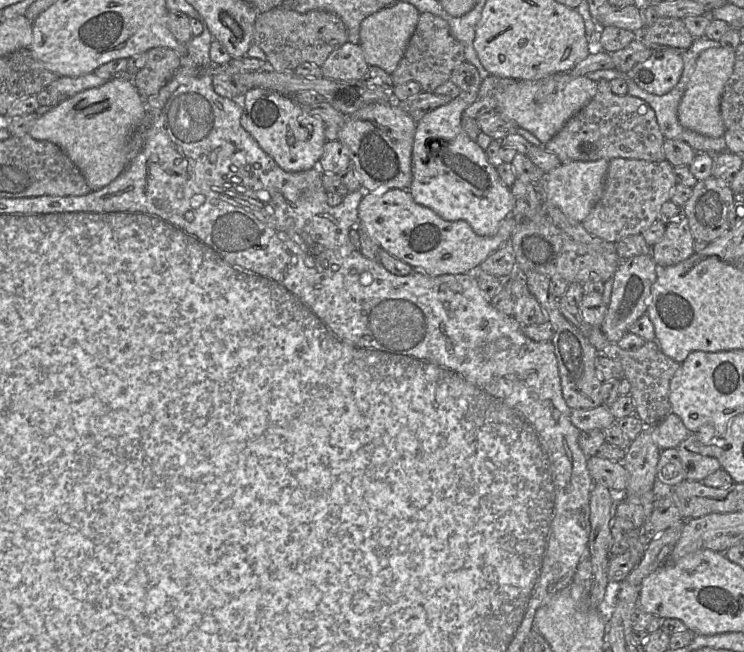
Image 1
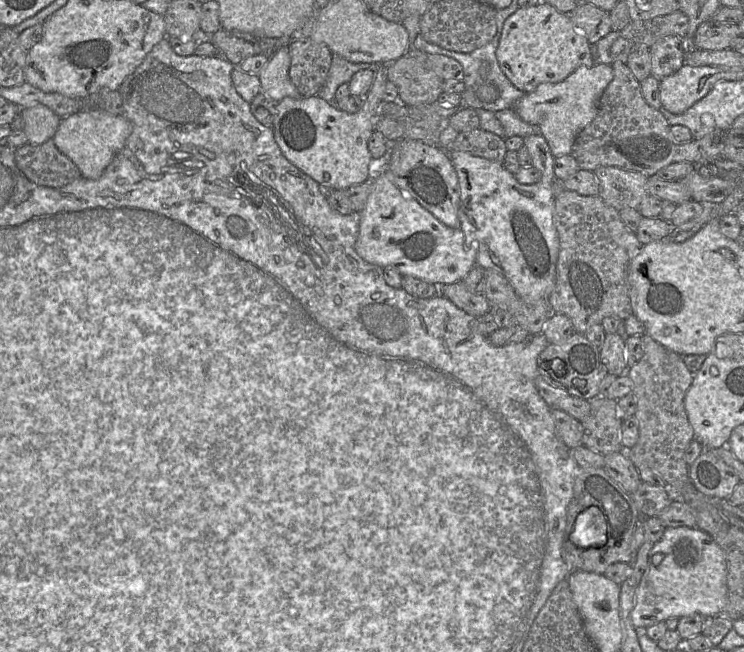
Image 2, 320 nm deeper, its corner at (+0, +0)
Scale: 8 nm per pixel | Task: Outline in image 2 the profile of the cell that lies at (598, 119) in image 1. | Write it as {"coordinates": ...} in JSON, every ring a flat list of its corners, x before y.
{"coordinates":[[614,61,611,66,613,79,600,98,598,113,578,134,572,146,570,155,580,169,595,171,602,166,613,166,650,177,672,163,688,162,697,166,723,158,727,131,716,127,699,140,685,144,674,142,670,125,659,110,646,103,640,83,628,66,621,61]]}

